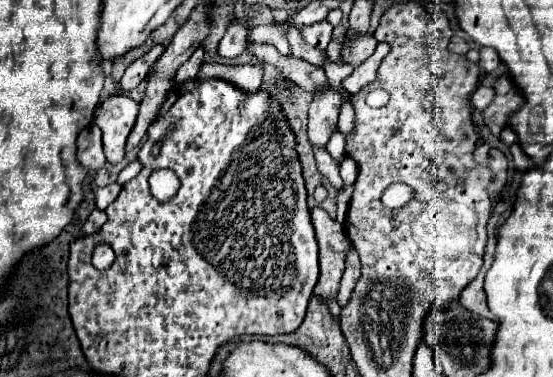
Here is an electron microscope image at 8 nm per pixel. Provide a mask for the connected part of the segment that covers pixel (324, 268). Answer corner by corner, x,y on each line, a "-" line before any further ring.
319,206
311,210
311,222
315,226
315,236
319,244
319,270
321,270
315,294
323,296
323,300
329,300
331,296
337,296
345,254
349,250
349,240
343,224
331,220
329,214

